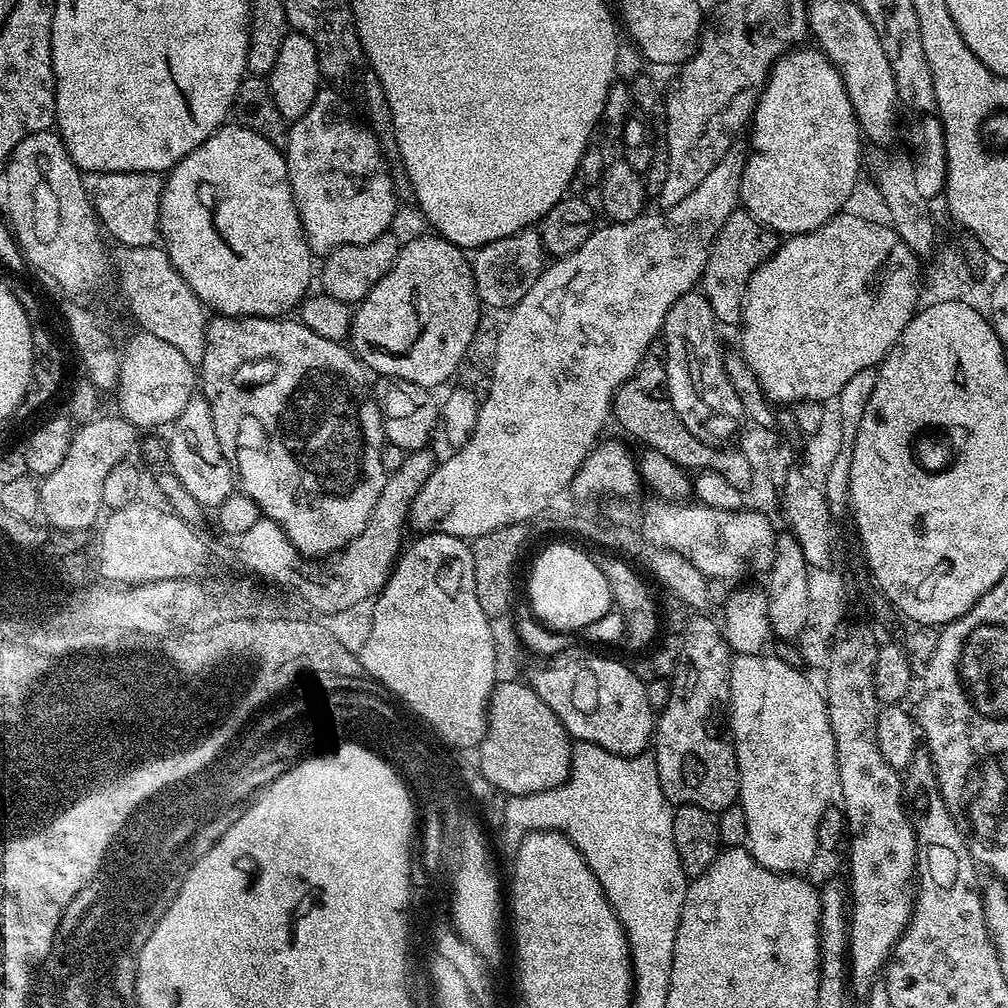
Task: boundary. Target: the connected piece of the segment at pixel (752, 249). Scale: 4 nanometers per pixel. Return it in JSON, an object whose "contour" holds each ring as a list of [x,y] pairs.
{"contour":[[[737,210],[722,222],[722,230],[712,243],[710,254],[706,258],[706,266],[702,277],[702,291],[710,302],[710,310],[714,314],[717,325],[741,323],[744,314],[744,295],[748,289],[748,280],[776,252],[778,247],[777,233],[760,224],[750,213]]]}

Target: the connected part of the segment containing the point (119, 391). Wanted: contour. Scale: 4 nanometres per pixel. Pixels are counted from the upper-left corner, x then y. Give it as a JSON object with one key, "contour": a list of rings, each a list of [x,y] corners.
{"contour":[[[140,330],[132,343],[132,347],[125,350],[123,355],[123,373],[121,384],[114,391],[114,398],[120,403],[119,415],[135,425],[137,429],[156,430],[159,424],[171,425],[186,410],[190,398],[198,392],[197,365],[186,362],[186,358],[170,342],[162,342],[162,338],[154,338],[154,334]]]}

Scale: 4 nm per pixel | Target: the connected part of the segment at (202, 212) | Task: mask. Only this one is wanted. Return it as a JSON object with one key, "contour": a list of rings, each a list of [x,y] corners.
{"contour":[[[239,122],[225,123],[224,127],[218,129],[213,136],[206,138],[206,142],[202,142],[202,146],[198,146],[193,152],[186,154],[186,158],[182,158],[182,162],[178,162],[167,173],[160,203],[160,235],[174,270],[178,270],[178,274],[186,282],[186,286],[190,286],[190,290],[194,290],[194,294],[205,309],[221,316],[287,317],[291,313],[288,312],[291,308],[292,311],[299,309],[301,300],[309,295],[308,287],[314,284],[314,268],[312,272],[314,253],[308,245],[307,236],[304,235],[304,227],[292,197],[285,153],[281,149],[275,148],[270,142],[266,142],[266,138],[262,138],[262,134],[254,134],[254,130],[244,127]]]}

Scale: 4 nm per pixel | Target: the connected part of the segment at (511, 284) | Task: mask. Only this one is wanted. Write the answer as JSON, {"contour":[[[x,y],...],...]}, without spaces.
{"contour":[[[531,227],[510,234],[506,238],[498,238],[494,242],[484,244],[481,248],[475,249],[471,253],[470,263],[472,277],[476,283],[476,292],[480,295],[481,305],[488,307],[489,304],[492,308],[511,310],[518,302],[522,302],[522,298],[526,298],[526,290],[530,290],[530,286],[534,286],[534,282],[538,282],[538,278],[546,267],[546,253],[539,231],[535,227]]]}

